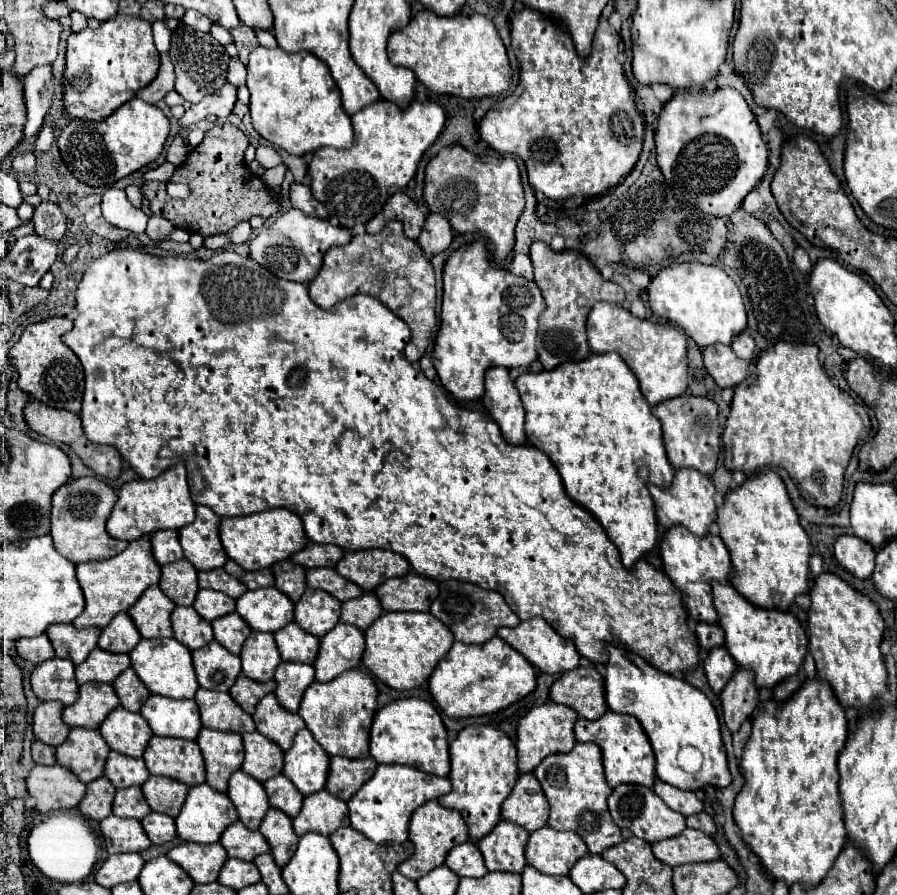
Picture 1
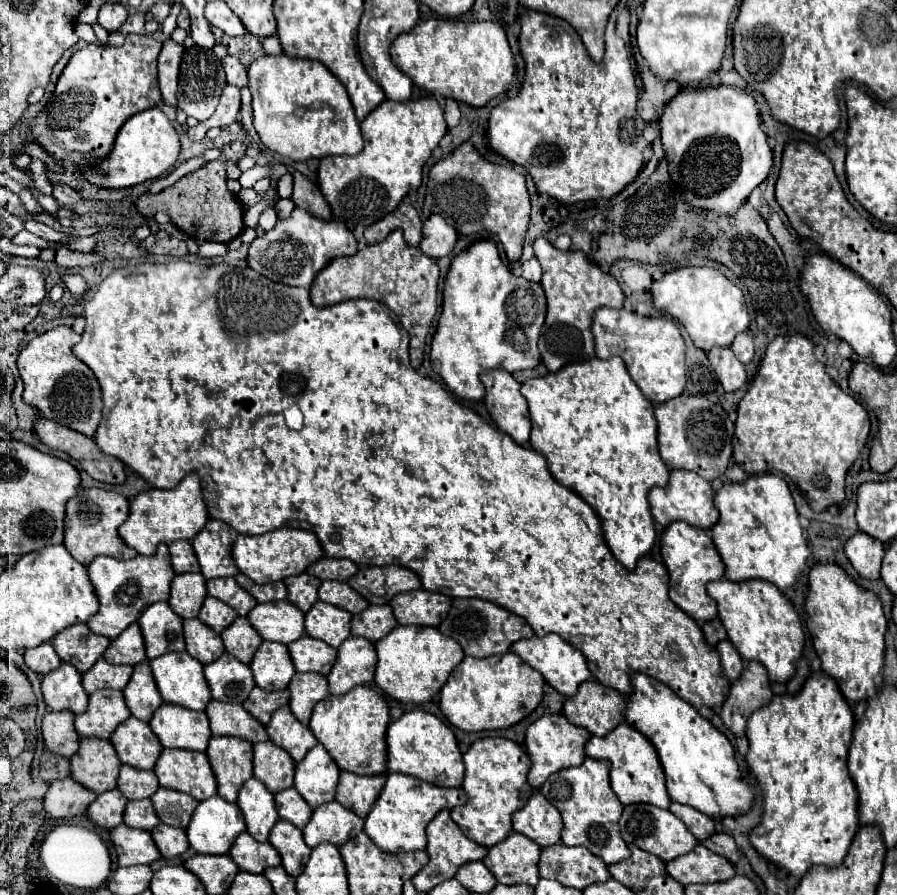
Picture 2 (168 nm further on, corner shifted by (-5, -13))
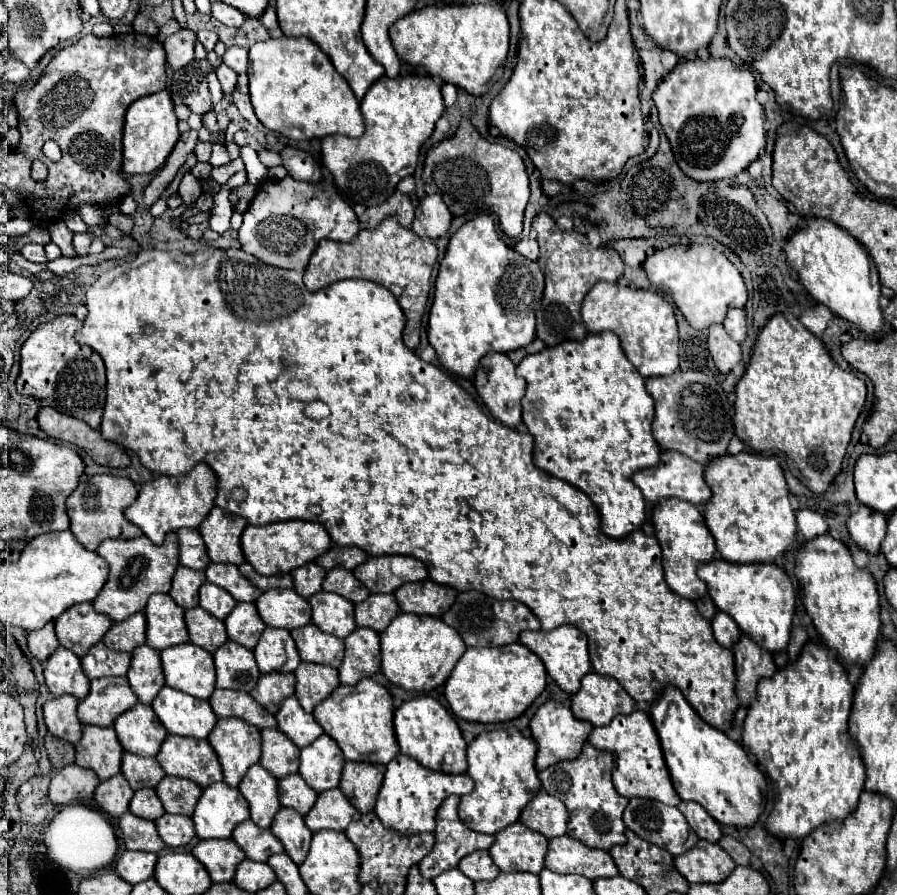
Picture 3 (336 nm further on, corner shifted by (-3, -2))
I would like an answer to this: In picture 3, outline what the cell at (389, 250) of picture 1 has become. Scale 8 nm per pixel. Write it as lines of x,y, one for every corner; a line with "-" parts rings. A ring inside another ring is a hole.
394,217
384,219
376,229
362,229
352,241
320,241
316,251
310,257
310,263
304,271
304,285
308,291
320,291
326,285
340,279
368,279
384,285
398,299
404,315
404,343
408,349
418,347
418,335
422,325
422,315
426,309
428,293
430,293
430,277
434,263
438,259
438,249
432,239
418,237
412,229
404,229
398,225

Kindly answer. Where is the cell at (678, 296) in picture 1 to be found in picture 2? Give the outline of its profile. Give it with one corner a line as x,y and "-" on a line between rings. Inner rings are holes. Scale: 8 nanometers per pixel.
678,268
666,272
660,280
654,280
650,292
660,314
680,322
692,342
704,352
710,352
714,346
728,348
732,340
750,326
742,290
714,268

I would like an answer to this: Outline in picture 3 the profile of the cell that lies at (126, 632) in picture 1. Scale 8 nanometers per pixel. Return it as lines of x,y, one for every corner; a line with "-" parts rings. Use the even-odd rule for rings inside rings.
134,613
128,619
114,623
104,635
104,645
114,651
134,651
146,643
146,617
144,613

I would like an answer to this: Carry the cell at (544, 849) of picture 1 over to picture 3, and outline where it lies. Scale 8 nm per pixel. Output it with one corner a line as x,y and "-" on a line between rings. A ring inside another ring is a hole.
556,837
550,839
546,853
546,867
554,873
576,873
588,879
616,877
618,867
608,851
590,849
574,837

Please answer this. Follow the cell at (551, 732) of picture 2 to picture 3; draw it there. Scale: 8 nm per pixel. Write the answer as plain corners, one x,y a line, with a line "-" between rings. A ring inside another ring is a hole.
546,701
538,711
536,715
532,717
530,721
530,729
532,729
532,737
534,741
538,743
538,755
536,755
536,769
542,771
558,761
566,761
566,759
574,759
580,755
582,751
582,745
588,741
588,735
590,731
594,729
592,723
586,723
586,721
580,721
572,715
570,707
562,705
560,701

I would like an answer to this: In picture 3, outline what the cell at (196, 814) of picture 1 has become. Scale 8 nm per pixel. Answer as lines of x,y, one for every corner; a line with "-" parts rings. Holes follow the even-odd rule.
224,781
202,791
192,815
196,835
200,839
230,839
234,827
248,817
248,801
238,789
226,785

